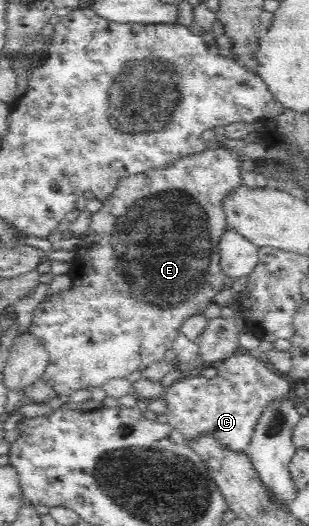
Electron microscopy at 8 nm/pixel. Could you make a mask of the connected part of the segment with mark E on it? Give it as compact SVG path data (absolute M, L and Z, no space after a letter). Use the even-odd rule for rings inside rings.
M219 147L176 158L174 162L167 163L166 166L150 168L146 172L126 174L118 180L112 194L102 200L103 206L101 209L91 214L89 229L80 237L75 256L69 264L68 273L73 278L72 288L63 293L54 293L47 297L34 310L34 318L32 318L29 334L49 354L49 364L43 376L43 381L53 386L57 394L70 395L76 390L91 391L92 388L102 387L103 384L114 378L128 378L133 372L143 372L152 364L162 362L166 352L174 346L174 342L182 334L182 328L184 328L186 322L190 318L203 317L208 306L218 302L218 294L222 294L223 287L226 287L227 276L225 270L222 269L222 254L219 253L220 237L228 229L226 227L225 200L235 188L242 185L240 176L238 161L226 149Z

